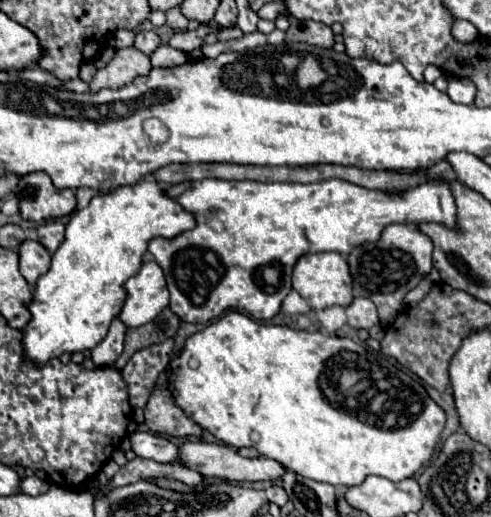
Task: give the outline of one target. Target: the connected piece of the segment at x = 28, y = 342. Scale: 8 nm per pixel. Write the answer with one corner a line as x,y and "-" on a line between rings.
143,180
133,186
119,186
105,196
93,196
87,208
79,208
73,212
67,224
65,240
53,254
49,272
37,280
33,300
29,304
31,322
23,328
25,358
45,364
47,360
65,352
73,354
97,346
105,338
111,320
119,314
127,298
125,282
139,272
149,242
157,236
175,238
187,230
193,230
195,226
195,214
185,210
171,196
167,196
167,192
155,180

